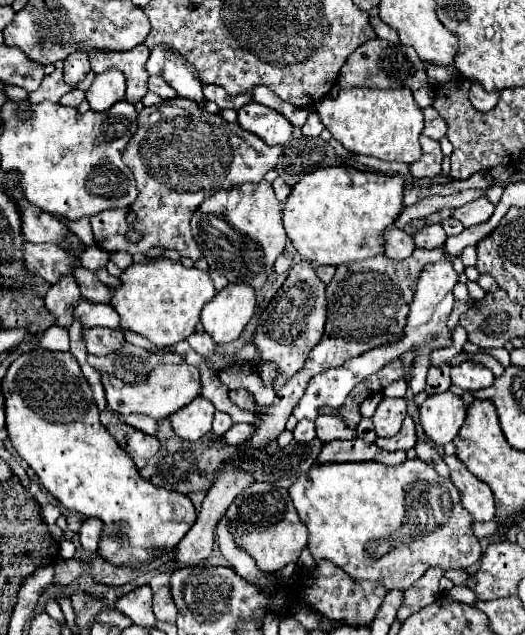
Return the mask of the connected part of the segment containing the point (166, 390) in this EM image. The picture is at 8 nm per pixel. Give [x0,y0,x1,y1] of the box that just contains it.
[101,363,201,419]

